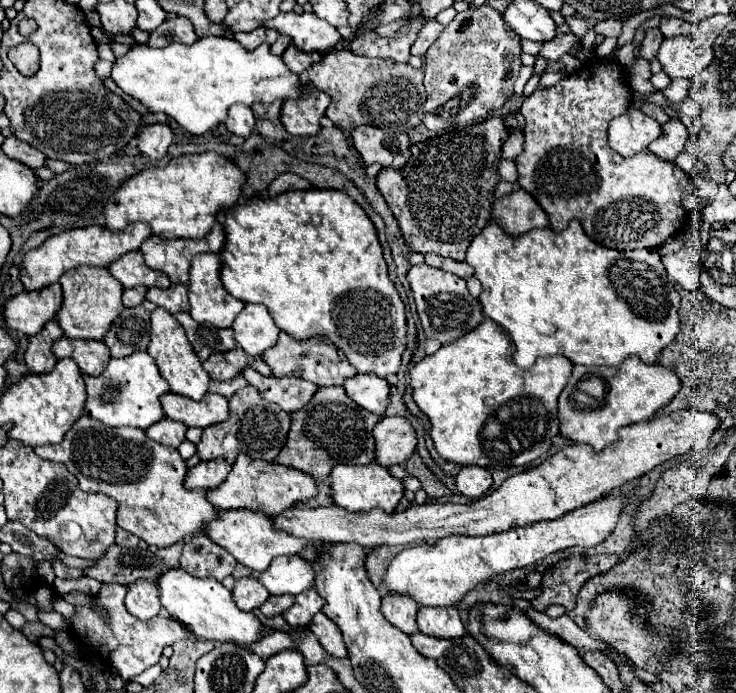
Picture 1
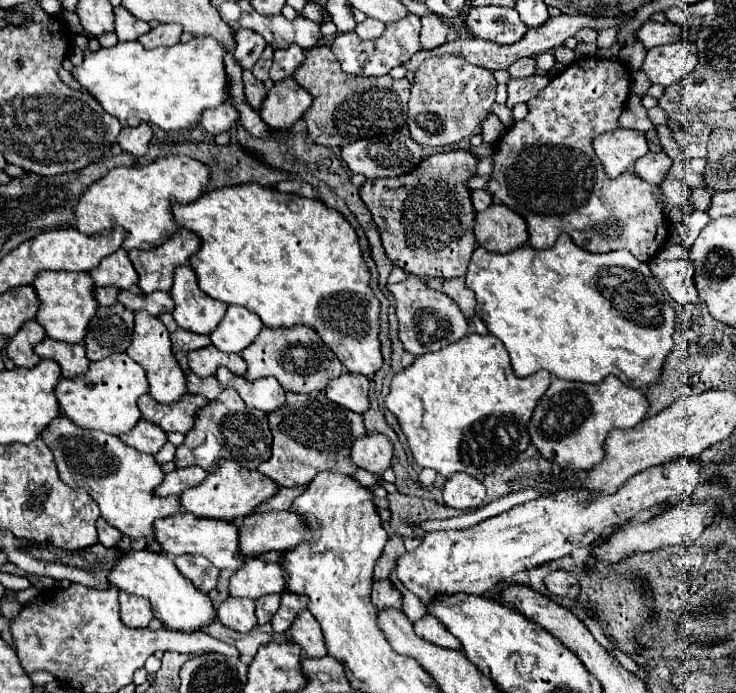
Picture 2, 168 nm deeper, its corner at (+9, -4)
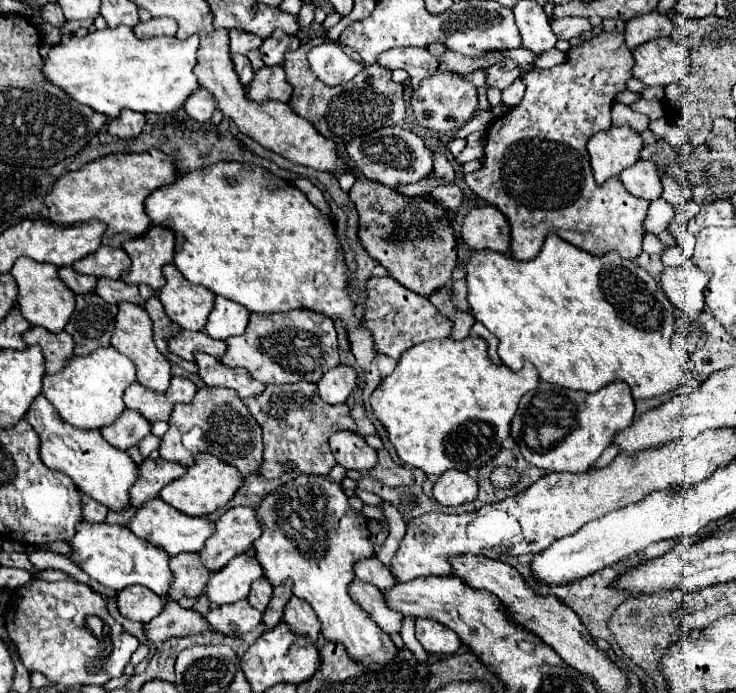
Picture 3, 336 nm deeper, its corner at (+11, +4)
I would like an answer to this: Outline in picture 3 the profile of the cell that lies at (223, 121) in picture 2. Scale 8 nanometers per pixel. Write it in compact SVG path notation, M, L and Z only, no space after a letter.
M199 86L197 92L193 92L193 96L189 96L189 100L185 100L183 108L193 120L207 122L211 118L211 114L215 112L215 102L213 102L213 96L209 96L209 92Z

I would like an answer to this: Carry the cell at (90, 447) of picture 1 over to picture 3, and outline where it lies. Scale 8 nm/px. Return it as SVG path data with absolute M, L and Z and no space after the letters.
M43 394L35 396L25 420L33 426L41 440L39 456L47 468L67 474L79 490L111 510L123 510L129 506L129 488L137 480L137 464L127 456L127 452L109 446L99 430L75 430L63 422Z

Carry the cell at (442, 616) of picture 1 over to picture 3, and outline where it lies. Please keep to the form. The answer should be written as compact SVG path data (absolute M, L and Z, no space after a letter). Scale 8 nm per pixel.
M417 618L415 620L415 630L417 630L415 636L421 642L421 646L425 648L425 652L429 652L433 656L441 656L441 654L451 656L461 646L461 640L455 636L455 632L441 626L435 620Z

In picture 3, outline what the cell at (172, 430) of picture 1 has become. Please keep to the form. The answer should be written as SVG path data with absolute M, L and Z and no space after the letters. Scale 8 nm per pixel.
M127 410L121 412L121 418L117 418L113 424L101 428L101 436L115 448L119 450L127 450L131 446L135 446L141 438L145 438L149 434L149 422L143 420L143 416L139 412Z

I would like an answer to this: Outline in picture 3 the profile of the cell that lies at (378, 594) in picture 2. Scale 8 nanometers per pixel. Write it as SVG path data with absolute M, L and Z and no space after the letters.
M369 556L369 558L361 560L361 562L357 562L357 564L353 566L353 572L355 572L355 576L357 576L359 580L369 582L369 584L377 586L379 590L389 590L389 588L395 586L395 578L391 576L389 568L383 566L383 564L377 560L377 556Z

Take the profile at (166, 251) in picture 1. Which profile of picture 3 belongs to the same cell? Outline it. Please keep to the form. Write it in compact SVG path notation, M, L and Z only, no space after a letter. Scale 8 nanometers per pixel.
M151 226L143 236L127 240L123 250L131 258L131 268L123 272L121 280L127 284L147 284L155 292L165 286L161 268L173 262L175 236L163 226Z

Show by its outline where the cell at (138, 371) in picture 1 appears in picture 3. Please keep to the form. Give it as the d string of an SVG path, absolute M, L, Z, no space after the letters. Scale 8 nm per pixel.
M113 346L99 348L89 356L71 356L61 372L43 376L43 394L53 404L57 414L73 424L75 428L103 428L117 420L117 416L125 410L123 392L127 386L135 382L135 366L133 362L117 352Z

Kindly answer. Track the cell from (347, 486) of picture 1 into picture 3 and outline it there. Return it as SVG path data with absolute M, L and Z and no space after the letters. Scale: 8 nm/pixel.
M299 474L291 482L269 492L255 506L255 512L261 520L263 534L253 542L253 550L263 568L263 576L273 586L283 584L289 578L293 582L293 594L307 600L315 610L323 638L345 644L355 662L369 666L393 660L397 656L397 646L347 594L347 588L355 578L353 564L371 556L373 544L369 530L365 528L365 516L349 508L341 484L333 482L329 476Z

